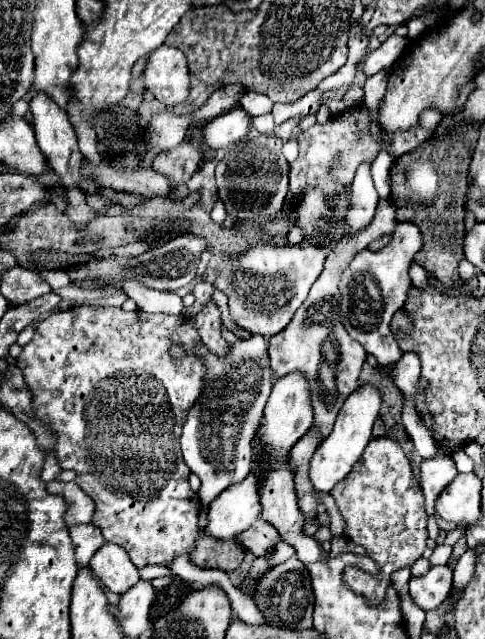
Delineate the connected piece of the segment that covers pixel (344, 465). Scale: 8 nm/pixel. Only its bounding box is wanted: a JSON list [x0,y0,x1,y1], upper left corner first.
[309,384,381,492]

